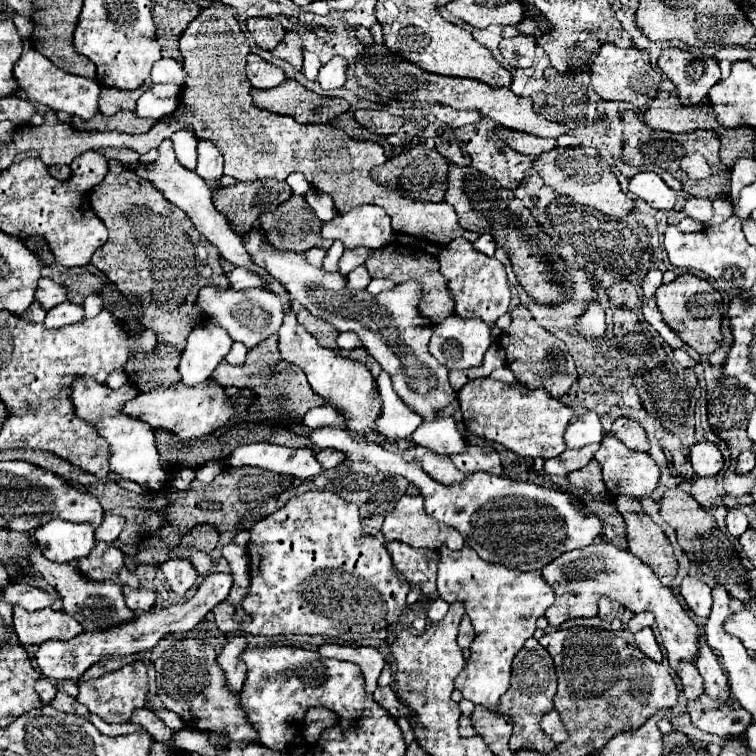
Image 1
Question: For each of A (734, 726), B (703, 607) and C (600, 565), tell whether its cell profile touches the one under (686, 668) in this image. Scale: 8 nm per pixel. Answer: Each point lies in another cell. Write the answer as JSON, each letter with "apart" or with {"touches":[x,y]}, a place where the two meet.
{"A":{"touches":[696,697]},"B":"apart","C":{"touches":[683,660]}}

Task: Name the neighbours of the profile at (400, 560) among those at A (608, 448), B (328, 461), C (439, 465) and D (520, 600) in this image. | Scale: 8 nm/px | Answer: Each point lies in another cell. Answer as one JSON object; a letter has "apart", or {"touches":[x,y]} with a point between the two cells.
{"A":"apart","B":"apart","C":"apart","D":{"touches":[436,573]}}

